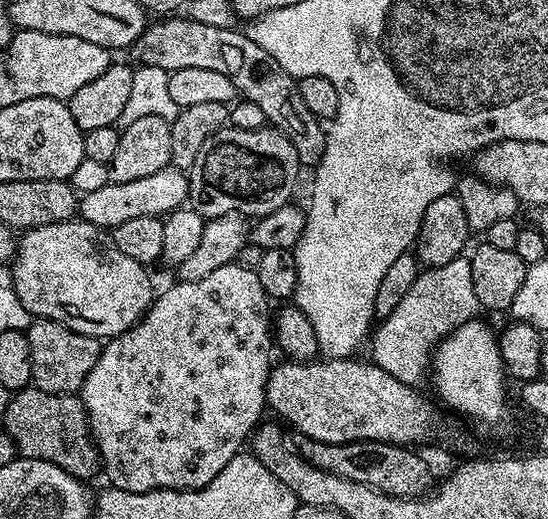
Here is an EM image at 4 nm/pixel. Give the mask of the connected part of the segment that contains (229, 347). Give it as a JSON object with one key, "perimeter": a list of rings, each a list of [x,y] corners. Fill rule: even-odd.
{"perimeter":[[[240,263],[221,265],[209,277],[201,277],[201,281],[175,281],[168,291],[163,291],[154,296],[151,301],[151,308],[145,312],[142,319],[125,333],[115,336],[114,339],[106,340],[102,344],[97,365],[89,369],[89,377],[85,377],[81,388],[83,408],[87,411],[87,423],[91,427],[91,436],[95,438],[95,448],[99,450],[99,462],[102,474],[107,474],[107,483],[112,487],[128,491],[129,493],[145,493],[146,491],[160,491],[161,489],[173,489],[174,491],[196,491],[233,457],[240,454],[239,447],[250,440],[254,430],[264,418],[263,411],[267,407],[267,379],[271,375],[273,358],[271,359],[271,347],[273,349],[273,311],[269,306],[269,300],[265,289],[261,289],[258,270],[242,267]]]}

